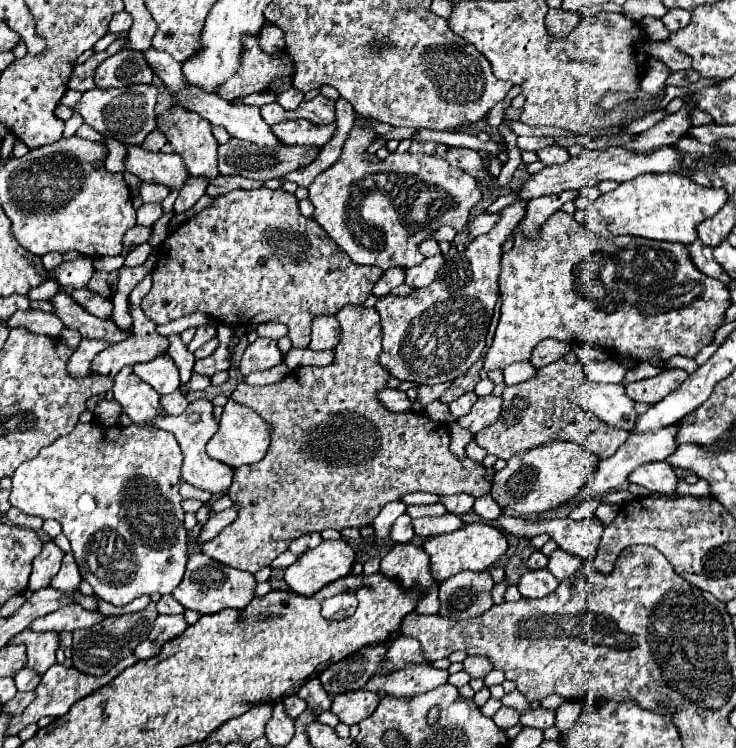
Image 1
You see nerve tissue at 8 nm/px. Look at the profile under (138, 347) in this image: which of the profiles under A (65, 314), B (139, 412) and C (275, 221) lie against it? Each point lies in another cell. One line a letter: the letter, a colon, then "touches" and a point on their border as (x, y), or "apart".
A: touches (125, 339)
B: touches (121, 369)
C: touches (147, 316)

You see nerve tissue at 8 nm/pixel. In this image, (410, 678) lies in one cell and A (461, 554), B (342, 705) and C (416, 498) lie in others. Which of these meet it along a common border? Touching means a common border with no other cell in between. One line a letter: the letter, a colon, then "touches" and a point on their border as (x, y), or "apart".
A: apart
B: touches (372, 691)
C: apart

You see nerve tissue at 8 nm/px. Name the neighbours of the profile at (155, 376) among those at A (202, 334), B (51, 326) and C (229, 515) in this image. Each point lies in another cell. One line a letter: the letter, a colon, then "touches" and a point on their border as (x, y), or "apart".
A: apart
B: apart
C: apart

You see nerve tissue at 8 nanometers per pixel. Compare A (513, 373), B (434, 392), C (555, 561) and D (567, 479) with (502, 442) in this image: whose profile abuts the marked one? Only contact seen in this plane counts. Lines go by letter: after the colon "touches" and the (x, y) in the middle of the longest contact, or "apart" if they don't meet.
A: touches (524, 380)
B: apart
C: apart
D: touches (559, 440)

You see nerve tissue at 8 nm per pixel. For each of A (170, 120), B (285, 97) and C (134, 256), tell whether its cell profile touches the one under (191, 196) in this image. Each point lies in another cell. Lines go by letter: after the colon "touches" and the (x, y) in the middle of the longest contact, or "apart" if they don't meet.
A: touches (200, 177)
B: apart
C: apart

